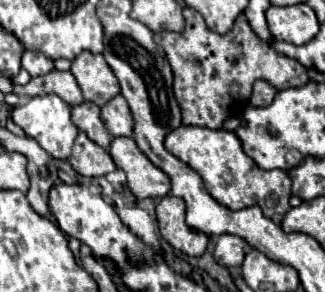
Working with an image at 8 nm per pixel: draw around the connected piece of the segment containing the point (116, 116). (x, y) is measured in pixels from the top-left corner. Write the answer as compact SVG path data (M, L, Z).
M121 94L101 108L101 118L111 136L133 136L133 116Z

